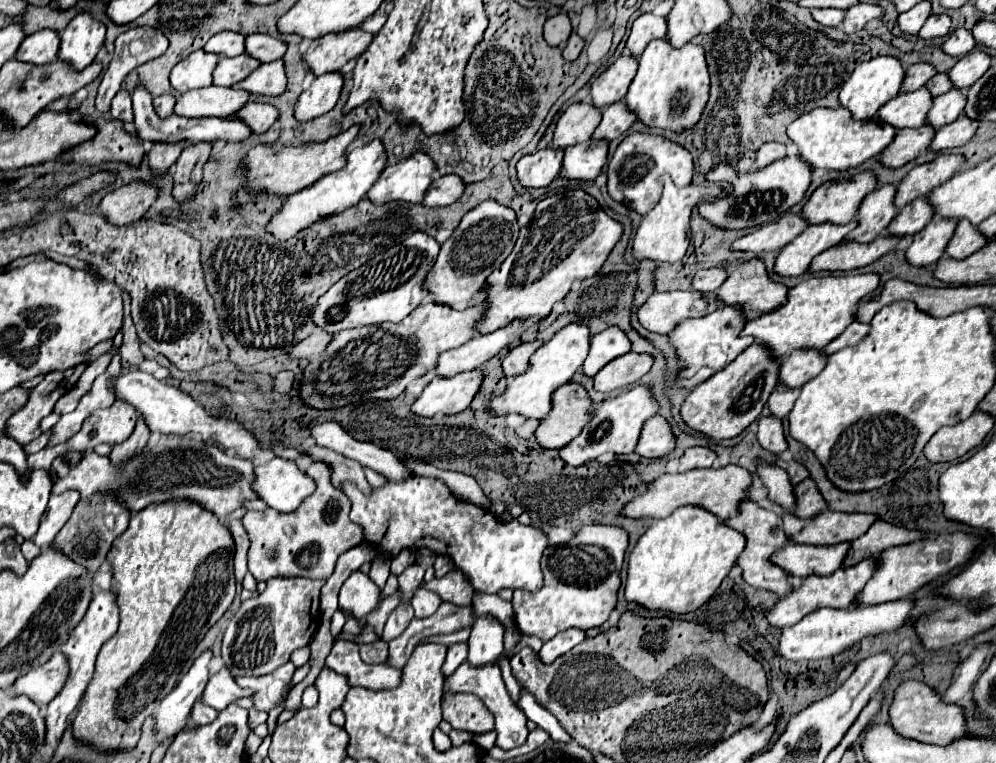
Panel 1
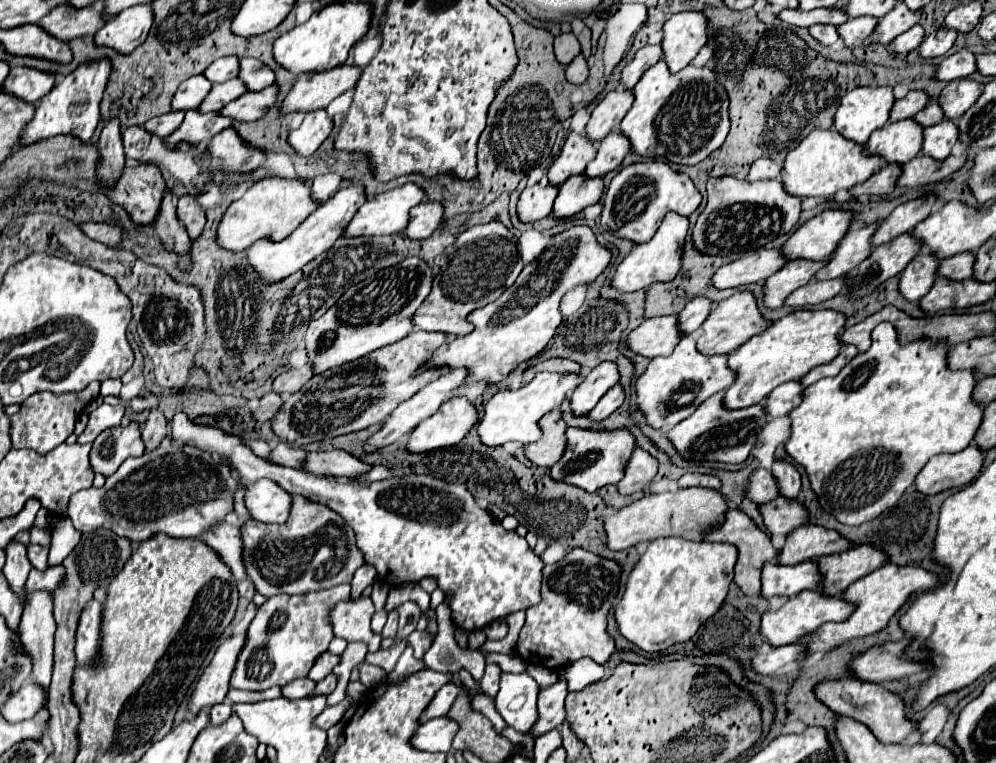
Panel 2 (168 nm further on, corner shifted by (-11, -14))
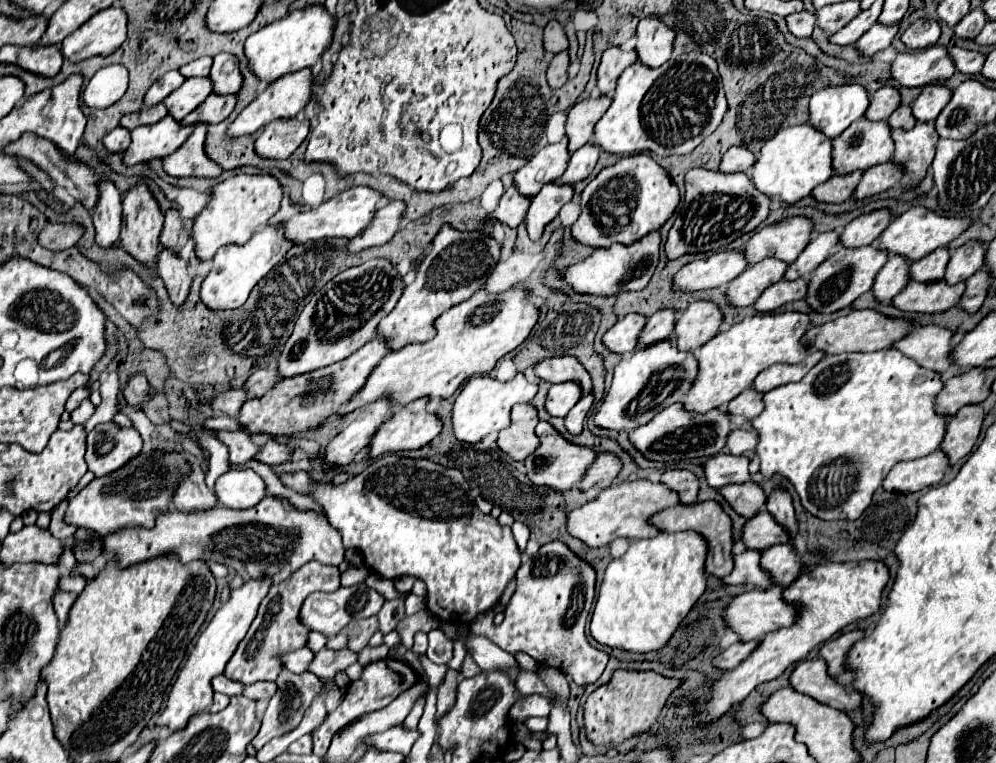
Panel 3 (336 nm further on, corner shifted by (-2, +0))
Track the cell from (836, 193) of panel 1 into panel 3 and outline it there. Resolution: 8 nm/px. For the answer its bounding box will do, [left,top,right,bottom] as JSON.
[745,216,813,264]

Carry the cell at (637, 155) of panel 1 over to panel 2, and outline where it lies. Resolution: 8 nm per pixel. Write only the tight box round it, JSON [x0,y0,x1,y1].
[600,160,700,244]

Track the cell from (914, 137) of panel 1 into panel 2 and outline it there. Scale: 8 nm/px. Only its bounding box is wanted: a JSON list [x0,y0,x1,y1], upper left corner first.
[850,164,900,198]

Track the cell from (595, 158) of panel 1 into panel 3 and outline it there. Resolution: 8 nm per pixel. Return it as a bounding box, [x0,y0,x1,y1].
[525,182,573,240]

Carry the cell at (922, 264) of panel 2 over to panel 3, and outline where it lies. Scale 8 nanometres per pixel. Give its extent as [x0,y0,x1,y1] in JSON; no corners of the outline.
[873,254,911,302]

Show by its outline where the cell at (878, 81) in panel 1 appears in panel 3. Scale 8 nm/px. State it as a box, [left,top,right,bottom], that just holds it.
[809,84,869,138]

